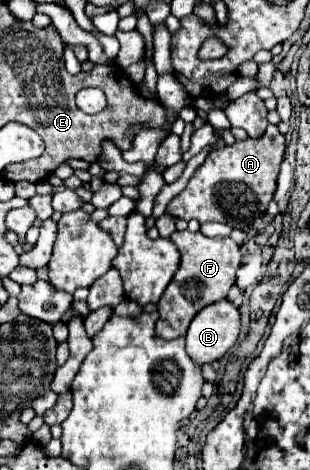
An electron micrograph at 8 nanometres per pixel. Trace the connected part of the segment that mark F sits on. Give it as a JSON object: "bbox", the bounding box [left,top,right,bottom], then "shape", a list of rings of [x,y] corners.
{"bbox":[157,231,243,339],"shape":[[[175,231],[171,235],[171,241],[177,245],[181,253],[181,265],[171,279],[171,285],[167,285],[167,293],[159,299],[159,321],[157,321],[157,335],[163,339],[177,339],[183,337],[191,319],[207,305],[217,303],[227,297],[231,285],[235,283],[235,271],[241,265],[243,249],[237,245],[231,237],[205,237],[201,231],[191,233]]]}

